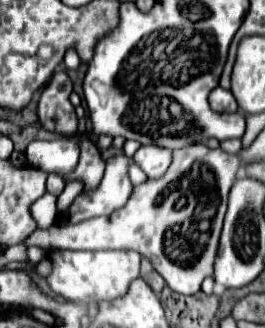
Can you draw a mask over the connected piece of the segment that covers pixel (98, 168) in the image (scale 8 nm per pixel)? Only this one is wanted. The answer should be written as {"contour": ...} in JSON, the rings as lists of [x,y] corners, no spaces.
{"contour":[[[83,141],[83,151],[79,159],[79,167],[71,173],[71,179],[81,179],[85,183],[85,189],[95,189],[103,177],[105,161],[101,159],[97,147],[91,141]]]}

